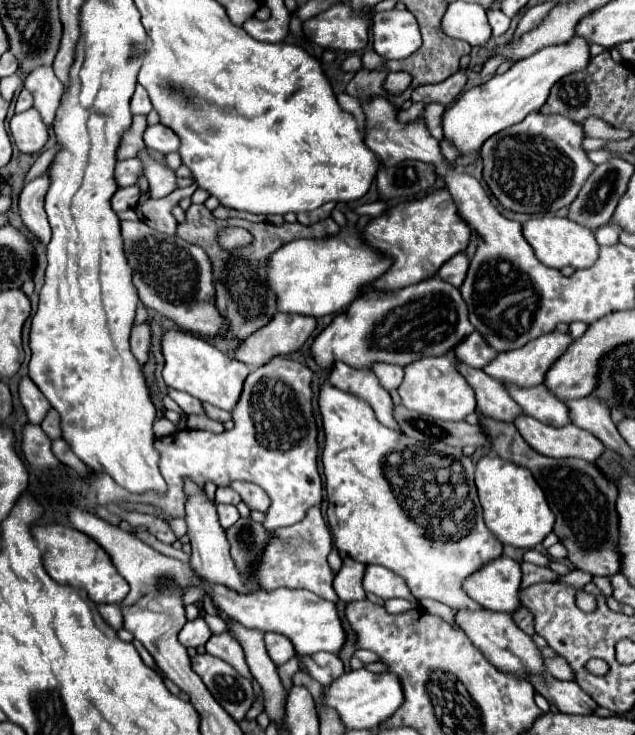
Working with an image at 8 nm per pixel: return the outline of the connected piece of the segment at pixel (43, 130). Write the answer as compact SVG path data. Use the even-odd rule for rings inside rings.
M35 108L15 114L9 122L9 128L17 148L25 154L39 152L49 138L49 126L43 122L41 114Z

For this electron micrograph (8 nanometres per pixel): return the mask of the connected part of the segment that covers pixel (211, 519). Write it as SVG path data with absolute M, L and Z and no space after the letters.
M185 478L183 482L183 490L187 494L187 502L185 502L185 522L189 528L189 540L191 540L191 568L203 576L207 582L217 582L223 586L229 586L233 590L239 592L249 592L241 582L239 582L239 572L235 570L235 564L229 556L229 542L225 538L225 530L219 526L219 516L217 516L217 506L215 502L205 494L205 490L201 486L197 486L193 480Z

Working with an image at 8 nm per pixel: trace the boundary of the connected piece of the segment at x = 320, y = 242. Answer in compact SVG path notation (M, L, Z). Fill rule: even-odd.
M348 210L345 216L345 231L315 240L287 242L267 258L267 286L277 298L277 312L313 318L341 312L359 296L365 284L373 282L389 268L389 258L361 240L361 232L355 227L359 216L353 210Z

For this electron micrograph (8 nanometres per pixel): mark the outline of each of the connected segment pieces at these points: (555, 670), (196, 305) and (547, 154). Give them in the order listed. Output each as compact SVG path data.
M541 648L541 654L545 658L547 670L557 680L575 680L575 672L573 672L573 668L569 666L569 662L565 658L561 658L559 654L555 654L551 648Z
M123 220L121 230L139 300L191 334L201 338L223 338L223 334L229 330L229 322L215 306L213 264L207 252L197 244L181 240L179 236L159 234L145 222Z
M531 112L523 122L491 136L483 148L483 180L499 204L513 212L557 212L569 206L595 170L581 142L583 128L561 114Z

